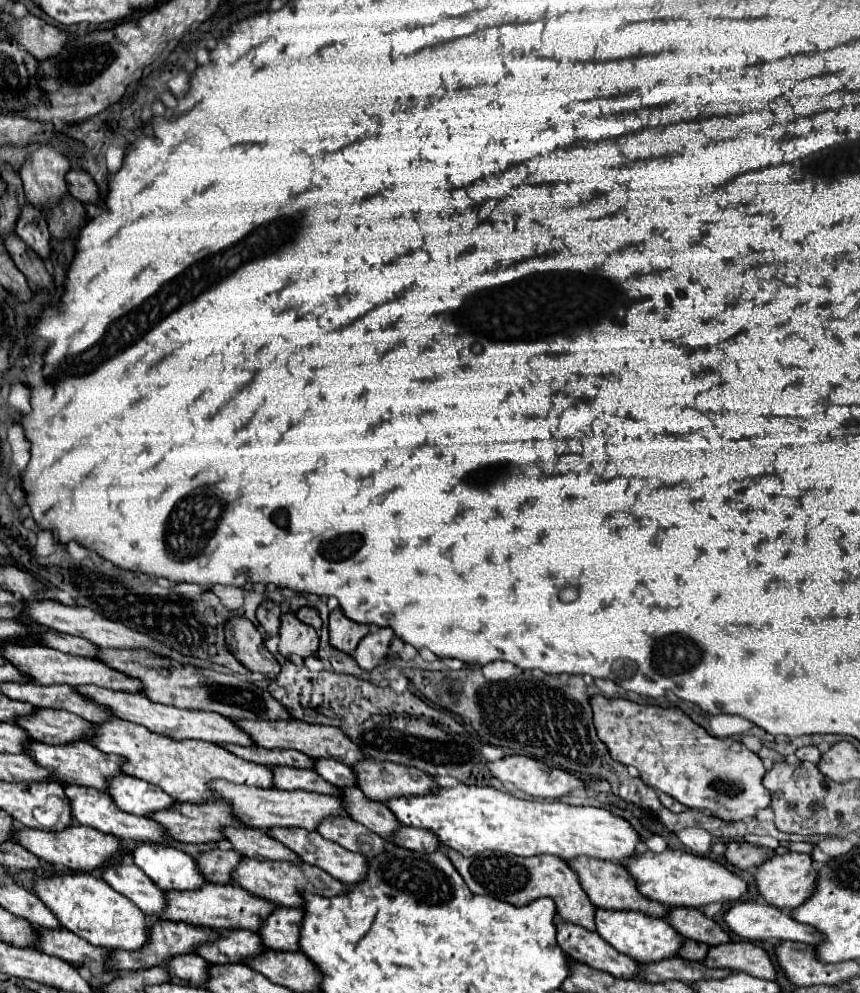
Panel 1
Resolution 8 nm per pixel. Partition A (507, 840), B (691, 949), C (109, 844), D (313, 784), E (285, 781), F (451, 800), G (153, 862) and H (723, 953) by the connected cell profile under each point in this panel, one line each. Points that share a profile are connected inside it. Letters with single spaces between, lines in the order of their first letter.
A F
B
C
D E
G
H

